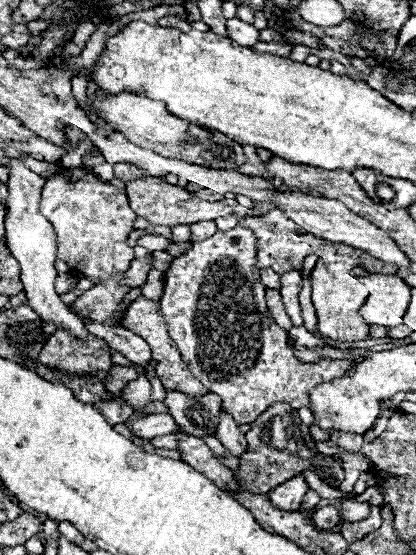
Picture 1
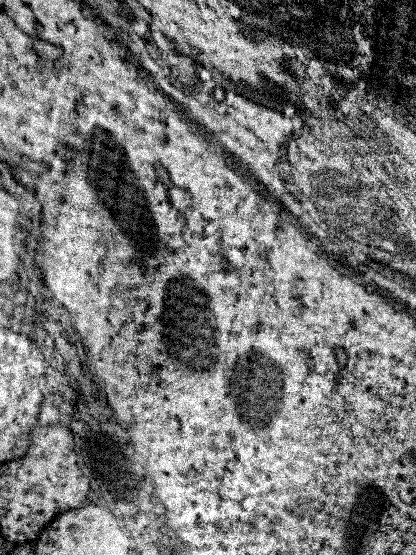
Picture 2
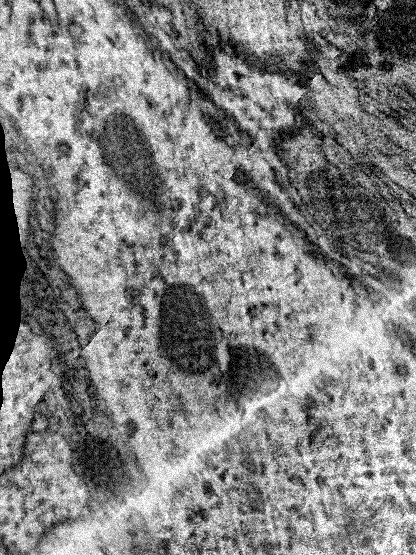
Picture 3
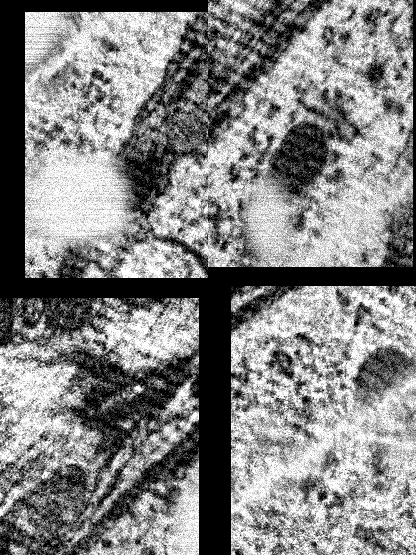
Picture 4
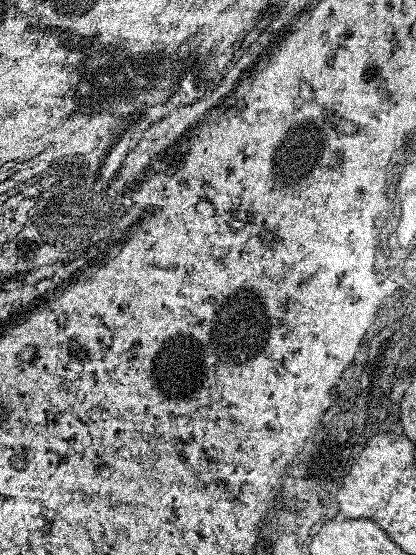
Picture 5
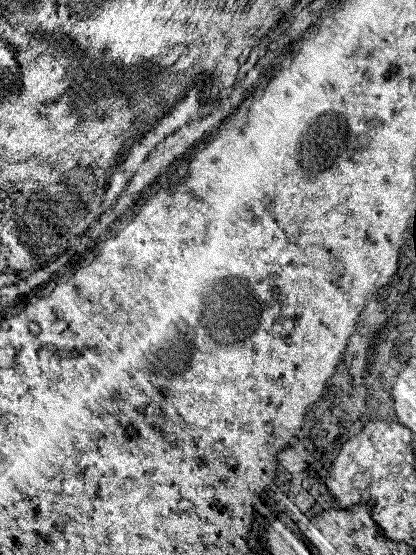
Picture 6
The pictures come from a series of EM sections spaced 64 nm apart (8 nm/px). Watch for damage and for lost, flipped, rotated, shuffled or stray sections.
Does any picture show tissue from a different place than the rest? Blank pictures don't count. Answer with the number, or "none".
1

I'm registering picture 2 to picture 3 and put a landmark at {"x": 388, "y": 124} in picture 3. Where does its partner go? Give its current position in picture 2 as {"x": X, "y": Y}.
{"x": 391, "y": 118}

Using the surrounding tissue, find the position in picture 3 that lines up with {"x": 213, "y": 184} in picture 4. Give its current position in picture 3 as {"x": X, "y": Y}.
{"x": 209, "y": 171}

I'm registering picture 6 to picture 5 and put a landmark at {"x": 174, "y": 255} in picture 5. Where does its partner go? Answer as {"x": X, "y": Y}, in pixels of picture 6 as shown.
{"x": 152, "y": 259}

